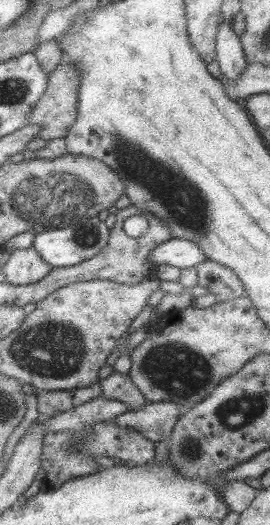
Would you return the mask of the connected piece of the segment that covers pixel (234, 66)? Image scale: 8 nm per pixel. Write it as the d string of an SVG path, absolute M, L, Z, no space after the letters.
M229 18L220 23L216 35L216 50L216 60L219 62L221 74L226 75L228 81L236 81L249 63L246 60L241 38L232 29Z

